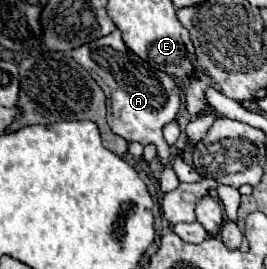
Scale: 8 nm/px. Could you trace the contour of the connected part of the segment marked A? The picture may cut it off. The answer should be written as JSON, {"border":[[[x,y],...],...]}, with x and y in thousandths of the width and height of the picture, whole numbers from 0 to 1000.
{"border":[[[446,112],[281,178],[273,216],[326,268],[363,275],[378,305],[408,320],[416,335],[416,431],[408,431],[416,483],[483,528],[513,520],[528,535],[581,535],[603,602],[625,610],[640,595],[640,558],[603,483],[625,454],[655,446],[670,379],[678,379],[670,327],[648,305],[648,290],[603,260],[566,253],[498,193],[483,223],[483,178],[468,171]]]}

